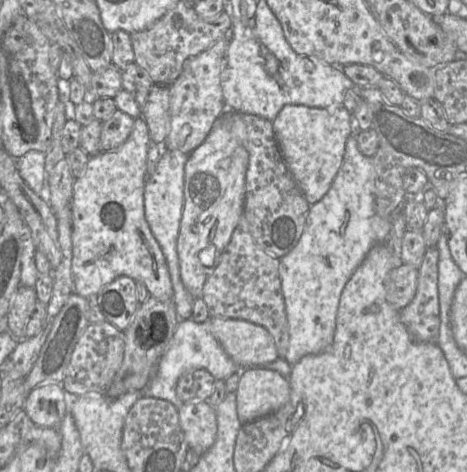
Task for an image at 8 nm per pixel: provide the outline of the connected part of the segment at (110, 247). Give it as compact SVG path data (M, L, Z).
M139 117L123 144L90 156L85 172L74 180L71 199L72 277L74 292L83 298L97 294L118 277L129 277L143 283L151 297L161 302L173 301L173 287L165 257L145 218L144 191L150 143L148 126Z

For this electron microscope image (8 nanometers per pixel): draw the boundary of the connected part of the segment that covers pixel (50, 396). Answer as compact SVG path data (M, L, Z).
M60 384L37 386L29 392L23 410L36 426L57 429L67 414L65 391Z

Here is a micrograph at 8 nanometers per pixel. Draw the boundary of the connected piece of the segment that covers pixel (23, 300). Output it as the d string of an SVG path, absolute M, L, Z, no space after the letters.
M19 286L7 314L8 333L17 341L25 339L25 330L37 302L34 288Z

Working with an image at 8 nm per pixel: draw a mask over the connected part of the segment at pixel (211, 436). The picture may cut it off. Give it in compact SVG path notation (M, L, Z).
M207 401L184 403L179 409L179 422L185 440L199 454L206 452L217 435L216 412Z

